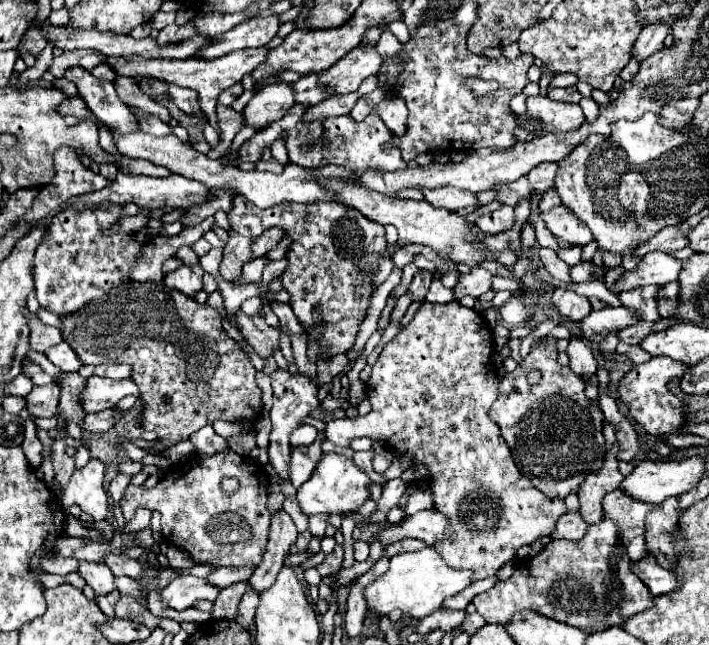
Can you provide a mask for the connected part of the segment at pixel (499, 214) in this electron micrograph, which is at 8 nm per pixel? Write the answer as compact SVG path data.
M502 205L502 209L496 209L488 215L478 217L476 225L484 233L504 233L504 231L512 229L512 225L514 225L514 209L508 205Z

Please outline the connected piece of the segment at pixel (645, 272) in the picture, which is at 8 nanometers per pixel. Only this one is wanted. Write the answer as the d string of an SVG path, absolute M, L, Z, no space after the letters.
M646 253L638 267L632 271L624 271L616 283L610 287L610 291L614 295L622 293L622 291L630 291L636 287L644 287L644 285L664 285L670 281L678 281L678 273L680 273L680 259L670 257L668 253Z

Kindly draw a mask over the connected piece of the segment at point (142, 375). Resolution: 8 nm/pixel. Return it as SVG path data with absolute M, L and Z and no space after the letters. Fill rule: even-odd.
M130 281L130 285L112 289L106 297L102 297L102 301L90 301L86 309L78 309L78 313L70 313L60 321L62 339L74 349L74 353L78 353L78 357L82 357L82 365L130 365L130 379L138 385L142 401L140 427L158 435L156 445L146 449L150 455L161 456L166 447L190 439L192 433L196 433L200 427L212 425L216 419L240 421L246 417L246 421L256 421L258 415L262 415L262 391L254 377L256 369L238 343L224 331L218 311L196 303L176 289L166 289L164 283Z

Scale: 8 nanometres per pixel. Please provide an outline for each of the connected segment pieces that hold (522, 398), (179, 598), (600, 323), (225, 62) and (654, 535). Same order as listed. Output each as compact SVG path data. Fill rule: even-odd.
M550 337L542 339L540 345L500 381L500 395L490 409L490 417L500 427L520 473L530 477L532 485L552 499L564 499L570 491L578 491L584 477L602 467L602 411L584 395L584 379L572 373L570 367L558 365L554 339ZM530 369L542 371L540 385L526 381Z
M180 575L162 591L162 599L168 607L172 607L176 611L184 611L200 599L214 603L218 593L220 593L220 589L212 583L208 583L208 579L200 579L200 577L192 577L192 575Z
M602 307L602 309L590 311L580 321L580 333L582 333L582 339L586 339L590 343L600 343L614 329L624 329L628 325L634 325L636 321L638 319L632 309Z
M258 47L258 49L242 49L242 51L234 51L228 53L224 57L218 59L162 59L162 57L104 57L102 63L110 65L112 71L116 75L124 75L124 77L132 77L132 79L160 79L166 83L174 83L178 87L188 87L194 89L198 93L198 105L202 109L202 113L208 115L210 125L220 135L218 126L218 117L216 114L216 103L218 103L218 95L220 91L224 91L226 87L240 83L244 75L252 73L262 61L266 59L266 49Z
M670 497L662 501L654 513L646 515L646 547L650 549L650 555L654 555L656 561L666 569L674 569L676 563L676 551L672 547L674 539L670 535L680 517L680 509L676 505L678 499Z

